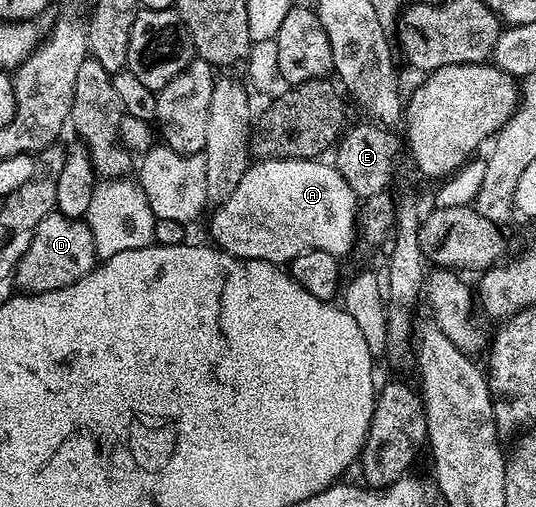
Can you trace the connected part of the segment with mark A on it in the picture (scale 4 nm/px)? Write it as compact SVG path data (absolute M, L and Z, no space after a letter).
M261 159L243 173L243 181L235 185L235 193L216 208L209 223L209 235L214 244L228 255L240 259L258 259L278 265L288 265L295 257L308 251L322 251L344 257L359 239L359 200L343 181L332 162L315 159Z

